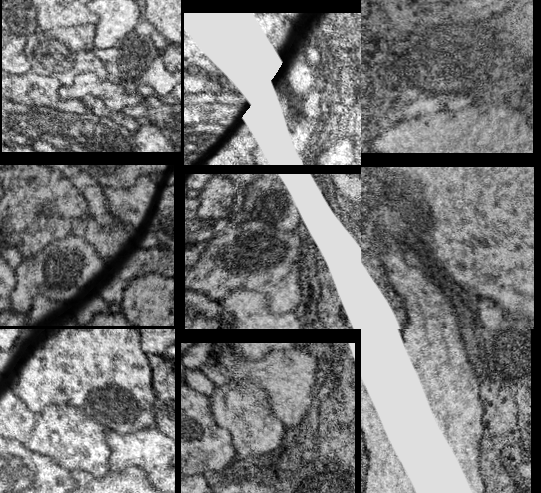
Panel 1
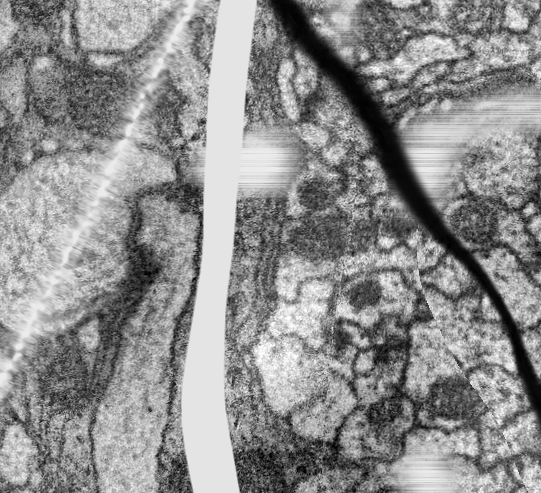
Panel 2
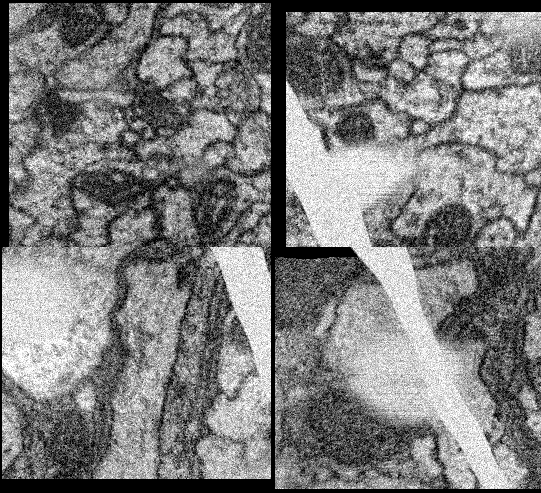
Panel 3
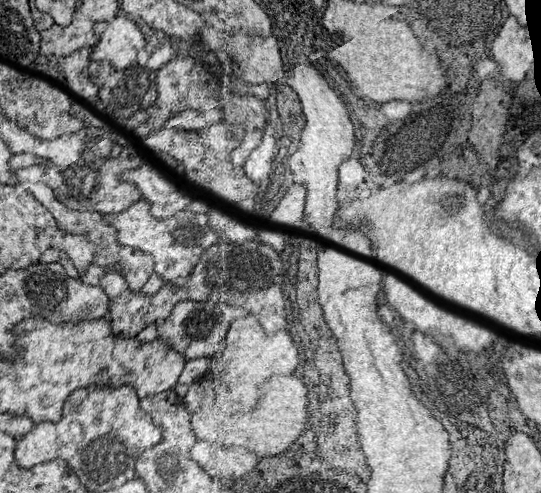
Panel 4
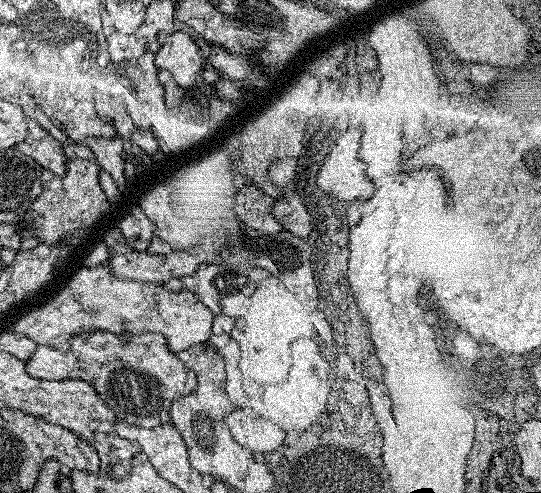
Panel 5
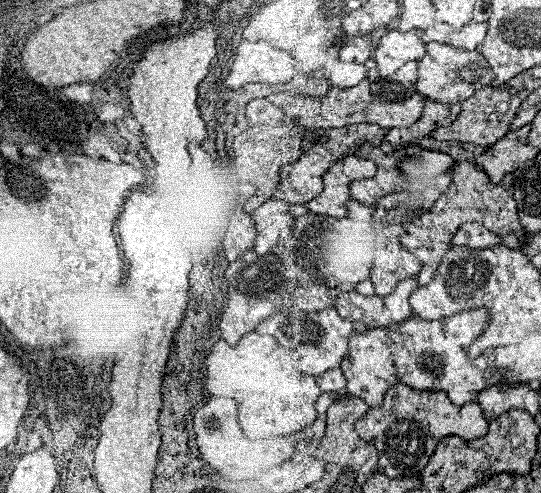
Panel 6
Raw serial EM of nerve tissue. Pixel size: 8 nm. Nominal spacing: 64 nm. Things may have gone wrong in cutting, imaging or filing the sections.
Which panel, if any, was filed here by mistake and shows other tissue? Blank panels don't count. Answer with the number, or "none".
none

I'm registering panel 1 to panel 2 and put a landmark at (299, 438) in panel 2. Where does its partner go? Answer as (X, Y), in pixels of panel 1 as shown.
(276, 452)

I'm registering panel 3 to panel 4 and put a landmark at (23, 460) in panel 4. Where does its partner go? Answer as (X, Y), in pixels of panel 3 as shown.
(525, 214)

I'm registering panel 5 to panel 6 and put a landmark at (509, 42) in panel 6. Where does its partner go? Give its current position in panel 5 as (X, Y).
(69, 37)

